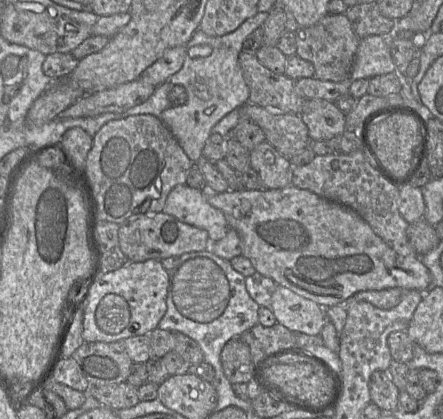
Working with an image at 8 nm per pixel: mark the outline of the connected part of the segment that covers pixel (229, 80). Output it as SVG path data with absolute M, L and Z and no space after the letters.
M258 12L233 32L219 37L208 36L198 28L186 45L183 66L168 79L172 85L182 85L186 89L188 100L183 106L164 110L160 119L193 163L203 157L202 151L212 128L228 113L249 103L249 88L239 64L239 55L246 37L263 26L267 17L268 13Z

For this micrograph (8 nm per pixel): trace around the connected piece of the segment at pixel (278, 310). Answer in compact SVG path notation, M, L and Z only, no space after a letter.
M281 285L272 293L270 309L278 324L310 336L320 335L327 321L323 307Z

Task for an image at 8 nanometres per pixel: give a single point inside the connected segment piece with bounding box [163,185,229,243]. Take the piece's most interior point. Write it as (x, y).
(189, 205)

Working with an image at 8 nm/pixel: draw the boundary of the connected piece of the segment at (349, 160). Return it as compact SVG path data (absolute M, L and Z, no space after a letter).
M363 145L355 152L316 155L303 166L292 167L292 185L356 211L387 245L398 254L416 254L407 238L409 223L399 212L399 188L385 180L368 162Z

